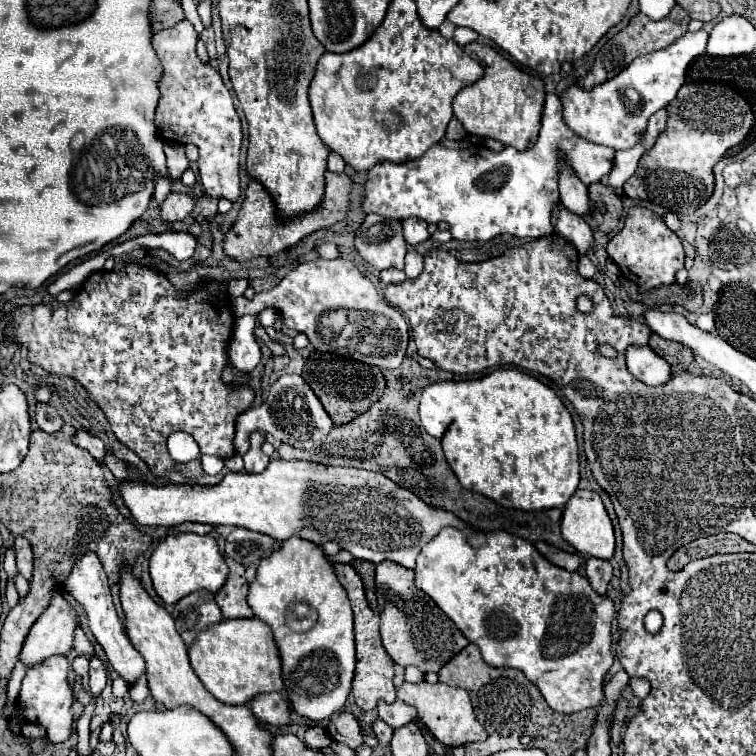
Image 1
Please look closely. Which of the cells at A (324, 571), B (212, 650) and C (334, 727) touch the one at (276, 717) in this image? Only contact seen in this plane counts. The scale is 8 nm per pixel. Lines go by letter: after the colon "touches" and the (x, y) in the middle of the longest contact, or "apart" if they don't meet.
A: touches (287, 700)
B: touches (265, 692)
C: apart

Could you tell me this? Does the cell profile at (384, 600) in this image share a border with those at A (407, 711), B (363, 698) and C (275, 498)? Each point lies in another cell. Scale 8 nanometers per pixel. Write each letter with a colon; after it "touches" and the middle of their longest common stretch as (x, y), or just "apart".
A: apart
B: touches (382, 643)
C: touches (396, 563)

